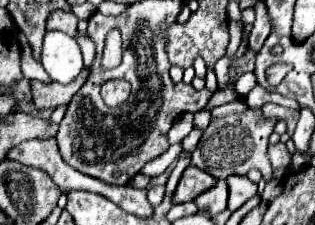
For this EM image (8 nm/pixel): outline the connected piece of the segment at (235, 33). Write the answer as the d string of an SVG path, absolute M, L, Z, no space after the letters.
M230 22L230 44L228 44L228 52L226 52L226 56L232 56L236 50L238 50L238 46L240 46L240 40L242 40L242 30L240 30L240 24L238 22Z

